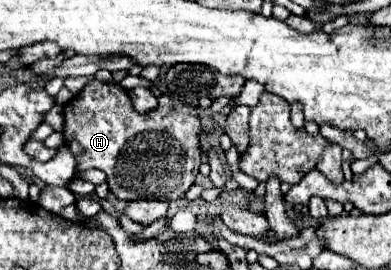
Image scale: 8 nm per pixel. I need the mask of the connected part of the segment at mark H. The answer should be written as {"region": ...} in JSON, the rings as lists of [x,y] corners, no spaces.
{"region":[[[98,79],[90,81],[78,93],[78,97],[70,99],[64,105],[64,141],[76,157],[76,171],[102,169],[108,175],[110,191],[124,201],[138,201],[138,199],[174,201],[184,197],[186,191],[194,185],[194,179],[198,175],[200,165],[198,131],[200,121],[196,117],[196,111],[188,103],[162,95],[158,109],[152,109],[150,113],[134,113],[128,93],[118,83],[102,83]]]}

